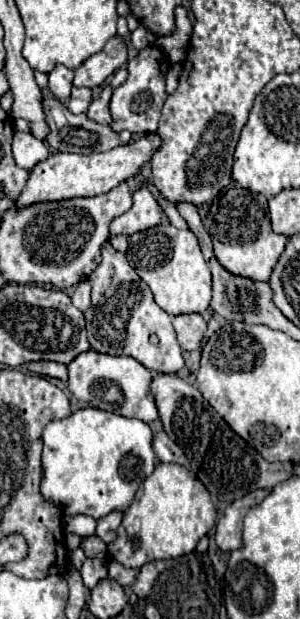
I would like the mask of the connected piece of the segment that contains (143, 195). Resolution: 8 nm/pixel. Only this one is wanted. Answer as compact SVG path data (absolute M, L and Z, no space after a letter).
M139 188L137 192L133 192L133 206L125 214L111 220L109 232L111 236L119 236L119 234L131 236L145 228L157 226L161 222L161 216L163 210L153 198L153 194L147 188Z

